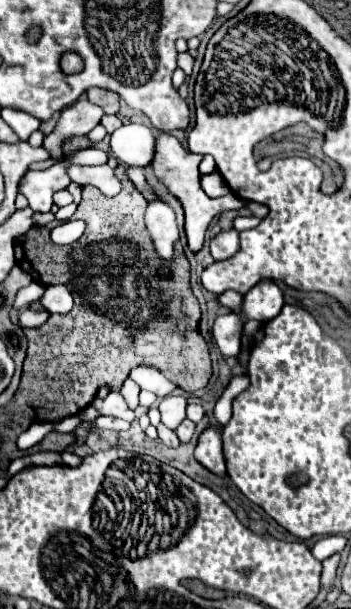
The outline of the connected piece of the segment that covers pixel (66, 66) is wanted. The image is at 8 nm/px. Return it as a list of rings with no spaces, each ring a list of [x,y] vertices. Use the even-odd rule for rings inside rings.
[[[66,52],[64,56],[62,56],[62,70],[68,74],[74,74],[74,72],[78,72],[82,68],[82,58],[78,56],[78,54],[74,54],[74,52]]]

